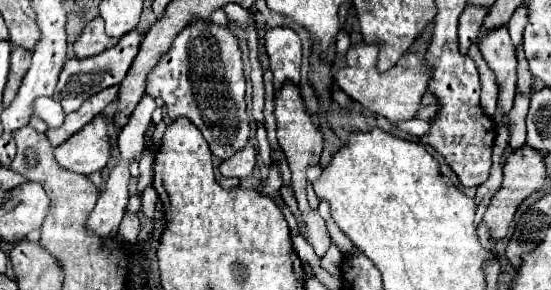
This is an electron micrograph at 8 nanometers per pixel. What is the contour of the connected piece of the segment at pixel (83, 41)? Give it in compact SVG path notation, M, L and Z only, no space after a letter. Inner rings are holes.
M97 16L83 28L79 38L75 40L75 54L77 54L77 58L89 58L89 56L95 56L95 54L111 48L115 42L117 42L117 38L111 38L105 34L103 20Z

